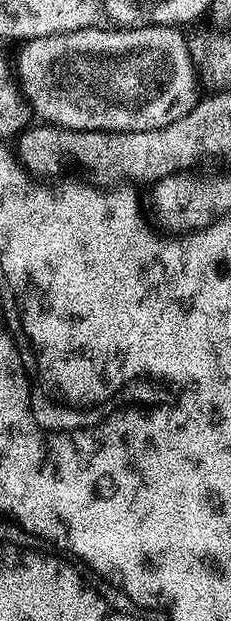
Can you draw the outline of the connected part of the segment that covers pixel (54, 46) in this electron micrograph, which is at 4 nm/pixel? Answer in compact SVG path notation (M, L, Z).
M171 25L168 27L116 27L107 29L105 27L89 27L88 29L80 29L79 31L69 31L68 33L60 33L59 35L49 35L48 37L40 37L39 39L27 39L21 44L22 47L18 51L18 71L16 67L16 82L18 84L19 92L23 99L29 104L31 112L35 116L38 115L43 124L52 127L63 127L69 131L147 131L148 129L164 129L164 125L172 125L172 121L180 121L180 117L184 117L184 113L188 113L194 107L195 103L200 98L200 88L194 73L194 62L190 56L190 45L187 36L181 35L177 26Z

